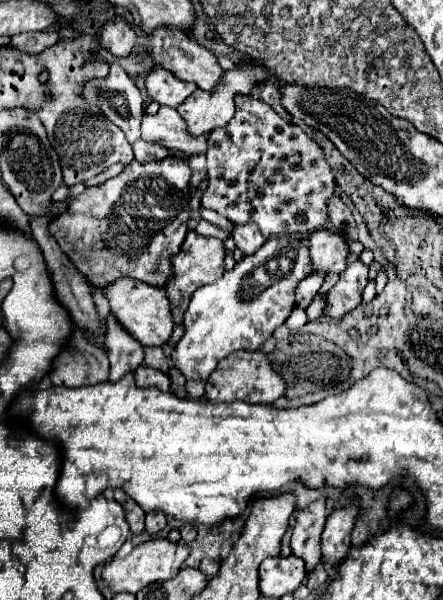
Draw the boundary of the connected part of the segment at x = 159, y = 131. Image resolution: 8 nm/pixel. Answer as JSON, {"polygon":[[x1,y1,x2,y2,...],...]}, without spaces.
{"polygon":[[162,106,160,112,154,116,144,114,142,138,154,144,162,144,170,150,180,150,186,156,206,152,208,148,208,134,190,136,182,116,174,108,166,106]]}

